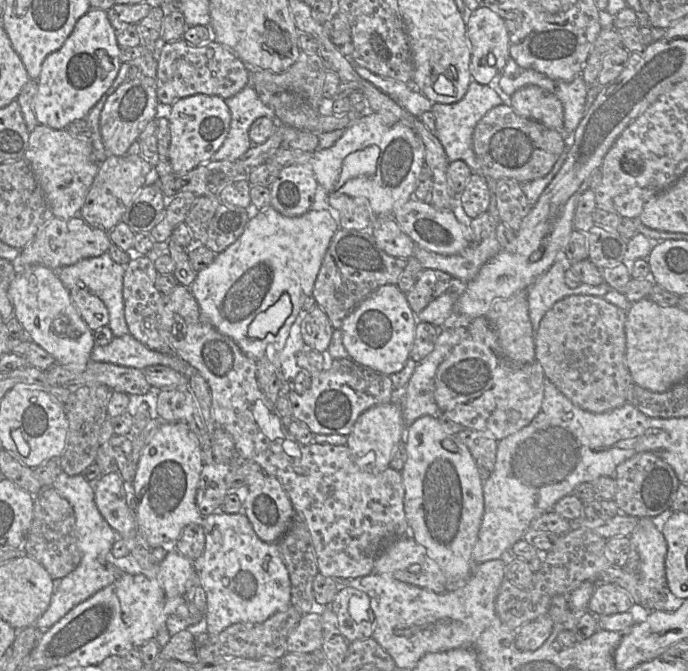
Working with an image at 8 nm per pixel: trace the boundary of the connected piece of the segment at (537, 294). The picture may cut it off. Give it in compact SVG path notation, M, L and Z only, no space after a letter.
M556 261L528 290L527 290L527 302L528 313L532 323L532 329L534 334L537 333L540 322L545 313L551 309L551 307L559 300L570 295L593 295L597 297L604 297L604 295L610 290L610 286L607 283L603 283L598 286L591 286L581 283L577 288L570 288L565 283L565 263Z

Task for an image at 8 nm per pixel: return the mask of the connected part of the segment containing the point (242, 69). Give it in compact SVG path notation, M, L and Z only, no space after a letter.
M183 39L165 42L157 64L157 99L167 105L193 94L217 95L226 100L248 84L248 74L244 62L216 41L198 46L193 46Z

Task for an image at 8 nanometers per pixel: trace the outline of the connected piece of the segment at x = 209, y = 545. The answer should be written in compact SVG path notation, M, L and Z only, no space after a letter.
M216 511L212 514L203 516L202 525L205 534L205 548L200 557L193 561L195 571L200 579L201 586L205 591L207 598L206 617L202 619L202 626L194 628L194 636L196 632L207 632L210 635L218 635L220 632L236 623L262 623L271 615L279 611L285 611L291 606L291 584L288 571L284 565L280 549L277 543L266 543L262 541L254 532L253 527L244 512L227 514Z

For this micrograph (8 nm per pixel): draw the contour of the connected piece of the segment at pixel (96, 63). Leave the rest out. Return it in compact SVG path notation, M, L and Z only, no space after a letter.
M91 8L80 17L61 48L49 54L42 63L33 100L38 124L64 129L75 120L85 119L118 74L121 64L119 47L107 11Z

